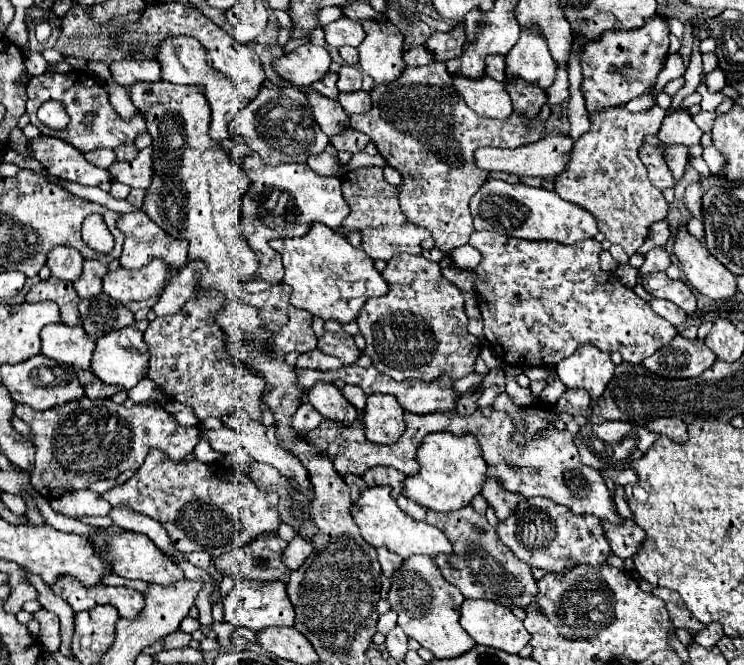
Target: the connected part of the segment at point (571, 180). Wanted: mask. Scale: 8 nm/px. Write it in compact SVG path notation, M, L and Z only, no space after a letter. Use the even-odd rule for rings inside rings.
M624 106L592 112L588 116L592 124L590 130L578 138L568 170L556 178L556 194L588 210L596 218L598 230L612 244L620 244L628 256L636 254L644 244L648 228L668 214L668 202L662 192L650 184L648 172L638 156L640 144L644 144L646 136L654 136L660 130L664 116L666 112L660 106L636 114Z

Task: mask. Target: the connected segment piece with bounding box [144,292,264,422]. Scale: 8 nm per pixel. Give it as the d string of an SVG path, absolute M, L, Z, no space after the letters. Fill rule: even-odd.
M206 292L190 298L176 316L164 316L150 322L144 332L148 346L148 378L170 400L188 404L196 418L208 416L224 418L236 406L242 406L252 420L262 418L260 396L264 392L264 380L256 378L252 370L232 364L224 352L224 332L216 328L212 312L220 310L224 296L220 292Z

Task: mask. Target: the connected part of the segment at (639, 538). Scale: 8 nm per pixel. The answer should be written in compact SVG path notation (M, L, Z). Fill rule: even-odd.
M622 518L620 524L604 522L604 532L606 532L606 540L608 540L612 552L622 560L632 558L638 552L638 548L642 546L644 536L646 536L642 532L642 528L638 528L638 524L634 524L628 518Z

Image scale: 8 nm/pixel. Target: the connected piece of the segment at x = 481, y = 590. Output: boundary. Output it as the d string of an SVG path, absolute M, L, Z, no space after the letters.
M472 506L460 508L460 512L426 512L424 522L440 528L450 540L454 552L450 556L436 556L436 564L442 570L442 576L460 588L466 598L486 598L492 602L500 602L508 608L520 606L526 608L538 588L536 580L530 572L530 566L518 560L496 536L496 530L488 524L486 516L478 514Z

